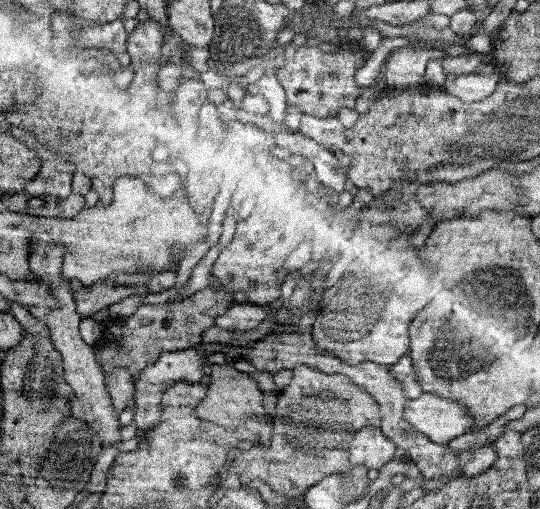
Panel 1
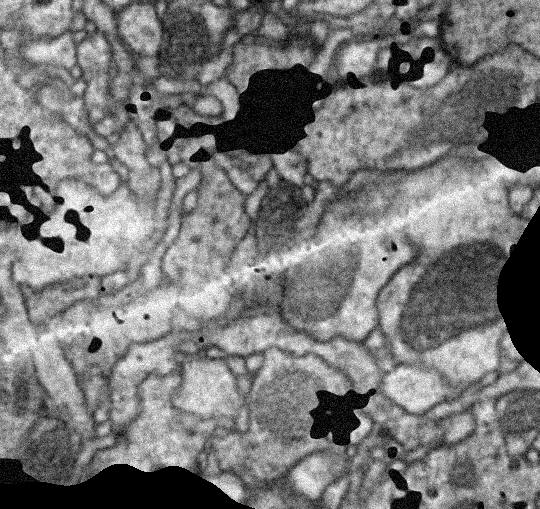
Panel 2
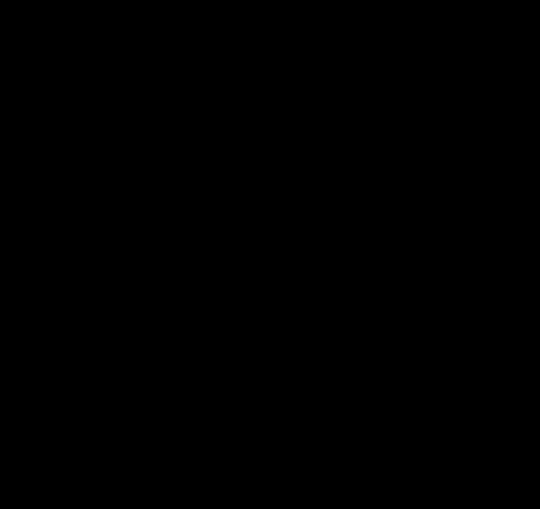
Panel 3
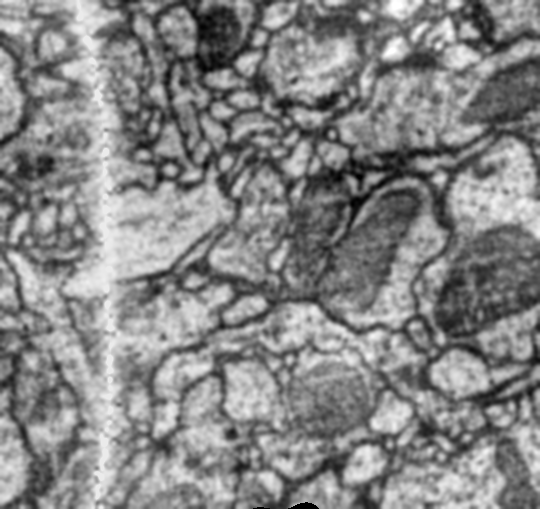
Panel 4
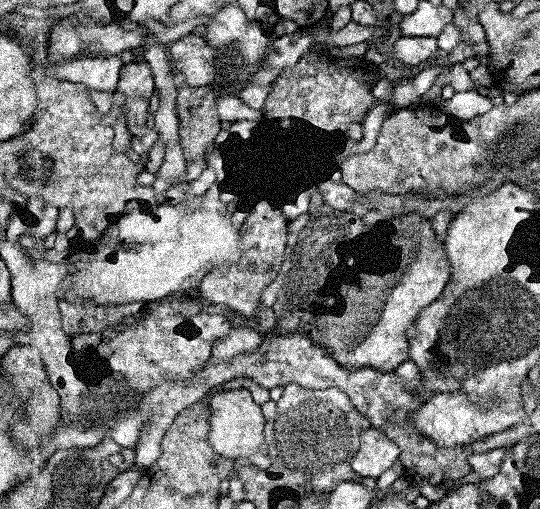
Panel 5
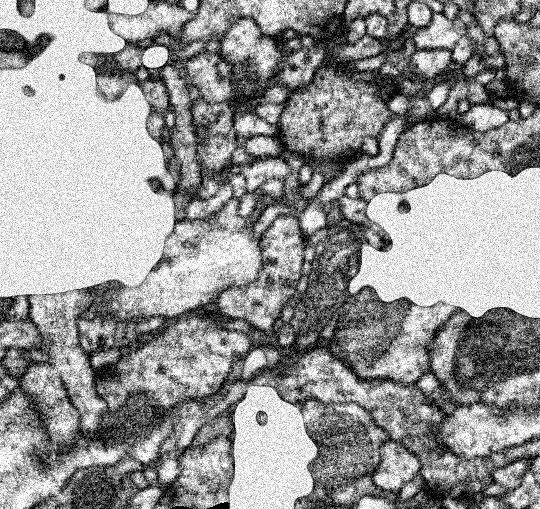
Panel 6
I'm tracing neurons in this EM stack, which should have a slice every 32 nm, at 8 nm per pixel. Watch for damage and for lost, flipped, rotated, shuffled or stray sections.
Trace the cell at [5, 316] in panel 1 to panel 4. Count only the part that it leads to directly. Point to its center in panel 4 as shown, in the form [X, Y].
[1, 367]

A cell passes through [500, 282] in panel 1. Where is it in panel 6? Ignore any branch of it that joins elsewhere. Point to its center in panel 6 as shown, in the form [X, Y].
[510, 337]

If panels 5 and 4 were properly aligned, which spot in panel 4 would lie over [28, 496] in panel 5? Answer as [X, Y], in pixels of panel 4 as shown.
[50, 496]

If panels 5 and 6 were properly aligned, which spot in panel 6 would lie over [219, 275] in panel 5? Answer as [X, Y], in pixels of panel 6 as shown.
[237, 291]

